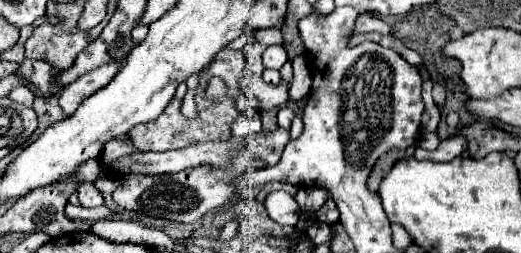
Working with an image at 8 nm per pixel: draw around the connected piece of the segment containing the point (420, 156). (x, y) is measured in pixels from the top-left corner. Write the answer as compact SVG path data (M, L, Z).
M453 136L453 138L447 138L439 144L437 150L433 152L427 152L423 148L417 146L415 148L415 158L417 160L433 160L433 162L451 162L453 158L461 156L463 152L467 150L467 140L463 136Z

